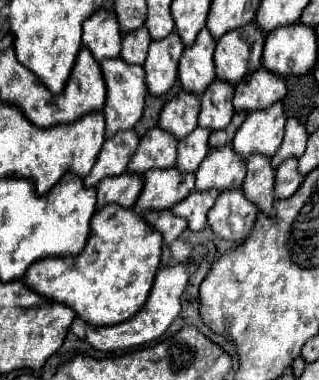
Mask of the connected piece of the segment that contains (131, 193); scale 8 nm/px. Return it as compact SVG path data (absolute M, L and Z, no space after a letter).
M120 174L120 178L104 178L98 186L98 210L106 204L120 204L120 206L134 206L136 198L140 196L140 182L142 174Z

